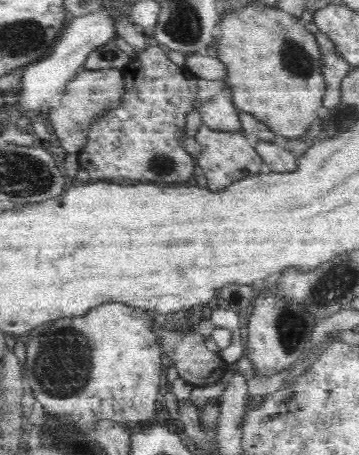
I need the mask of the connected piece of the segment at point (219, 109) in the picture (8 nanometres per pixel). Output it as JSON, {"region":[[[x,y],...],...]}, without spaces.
{"region":[[[218,94],[197,108],[209,128],[223,132],[242,132],[238,109],[226,94]]]}

